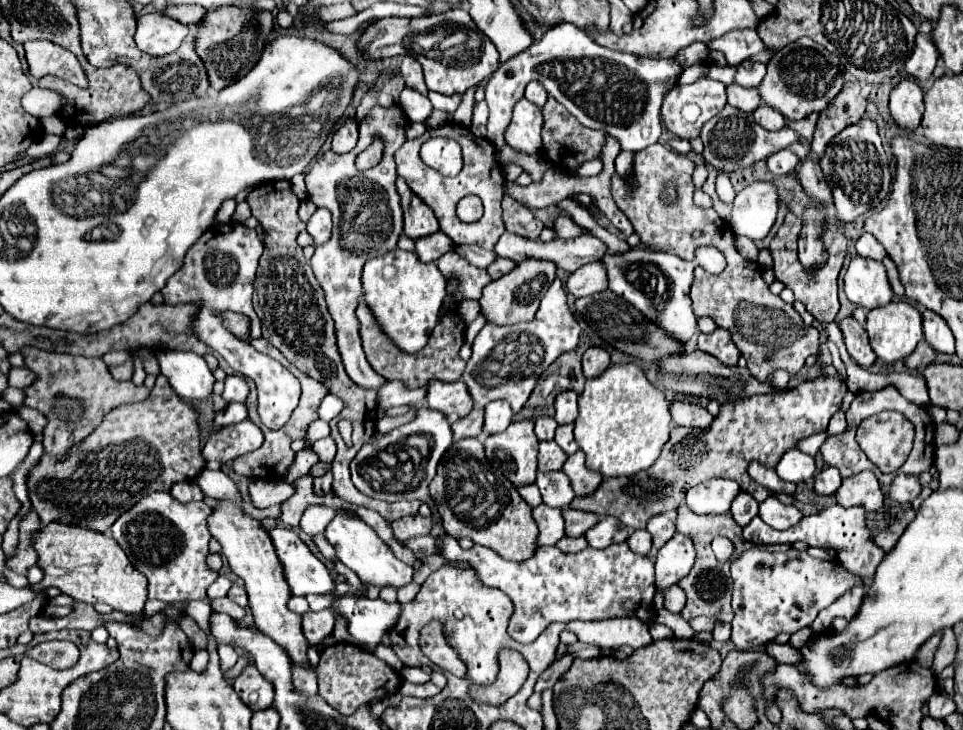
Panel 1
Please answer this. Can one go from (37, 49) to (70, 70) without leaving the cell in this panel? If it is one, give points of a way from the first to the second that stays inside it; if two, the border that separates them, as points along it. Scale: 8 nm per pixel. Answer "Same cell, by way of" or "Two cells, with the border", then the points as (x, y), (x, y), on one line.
Same cell, by way of (58, 51)

